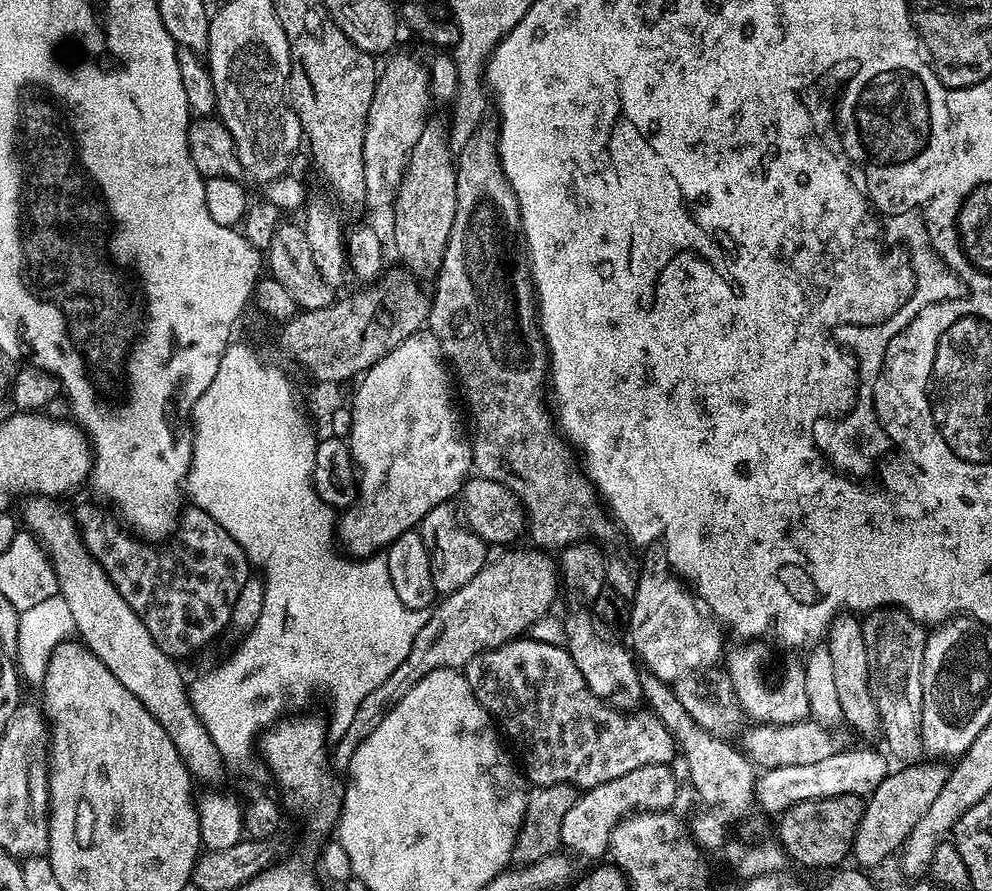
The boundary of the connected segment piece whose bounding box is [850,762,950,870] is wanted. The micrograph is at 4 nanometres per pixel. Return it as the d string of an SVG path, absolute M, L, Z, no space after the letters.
M921 762L906 764L889 771L885 780L867 797L862 814L862 822L858 822L856 840L852 843L851 859L857 860L859 867L873 870L887 856L895 857L904 846L904 840L914 830L914 826L930 810L935 800L942 797L942 786L946 786L946 778L950 771L944 762Z

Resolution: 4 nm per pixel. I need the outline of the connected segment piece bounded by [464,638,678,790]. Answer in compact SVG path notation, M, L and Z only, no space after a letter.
M512 639L494 649L483 650L467 663L464 673L480 704L520 748L520 764L525 779L533 787L571 784L578 790L587 790L630 774L630 770L638 770L638 766L671 765L672 759L677 759L678 749L670 730L651 710L629 714L613 708L590 690L565 647L526 639Z

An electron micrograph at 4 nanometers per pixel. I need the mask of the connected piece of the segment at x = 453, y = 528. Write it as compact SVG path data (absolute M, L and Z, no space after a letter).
M451 503L434 506L420 519L418 531L422 542L428 551L430 566L432 567L432 577L437 593L447 594L465 586L480 570L484 568L489 559L489 545L484 543L483 538L474 534L463 523L461 517L452 509Z

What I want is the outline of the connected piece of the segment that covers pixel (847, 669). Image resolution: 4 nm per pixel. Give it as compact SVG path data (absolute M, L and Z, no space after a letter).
M855 615L835 616L828 627L826 643L834 669L834 683L838 702L842 706L843 723L849 724L864 736L872 736L881 731L880 715L874 706L874 694L870 692L870 658L866 658L866 638L864 625Z

